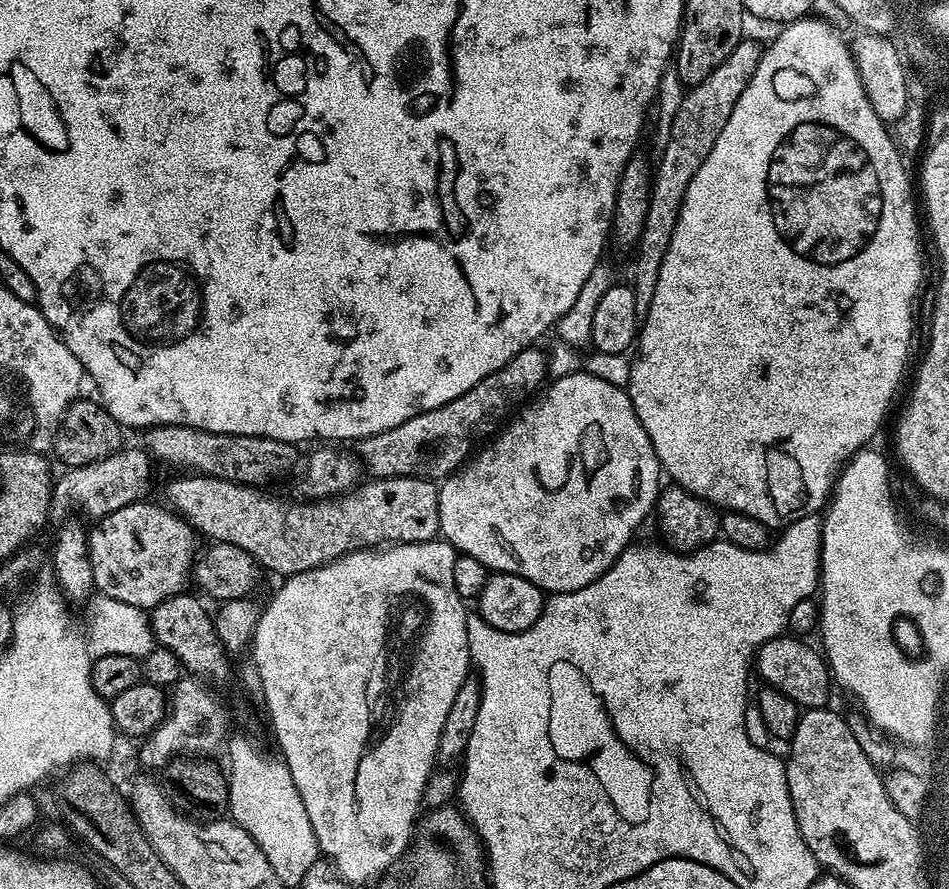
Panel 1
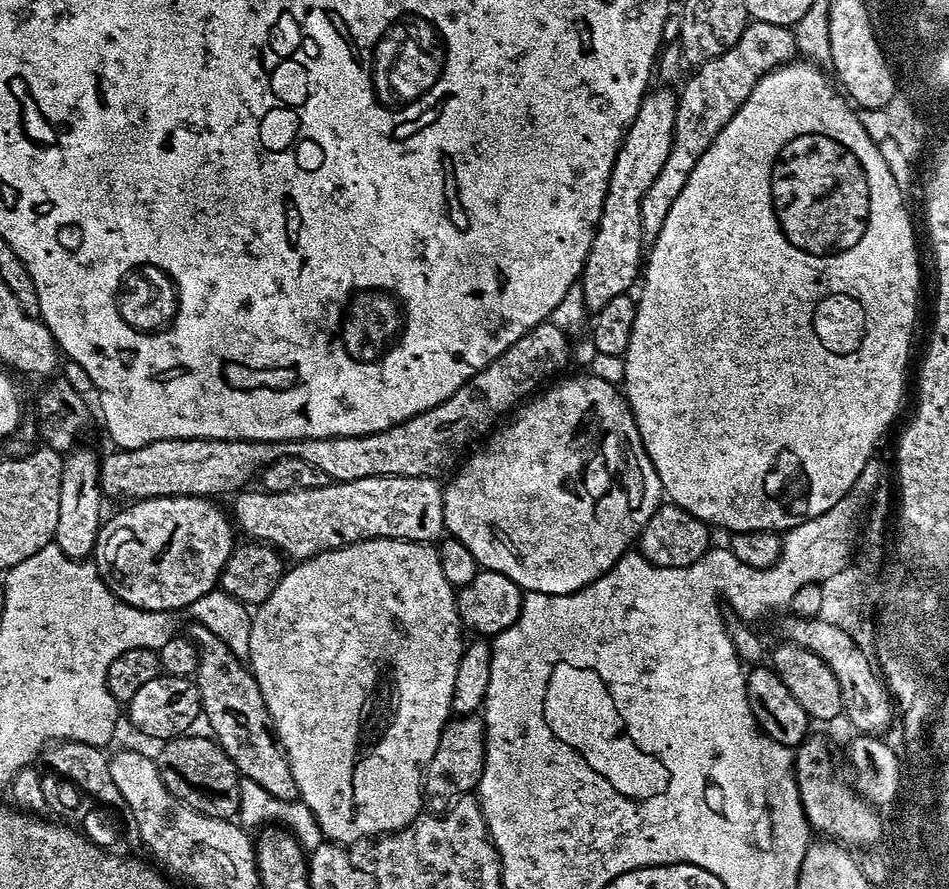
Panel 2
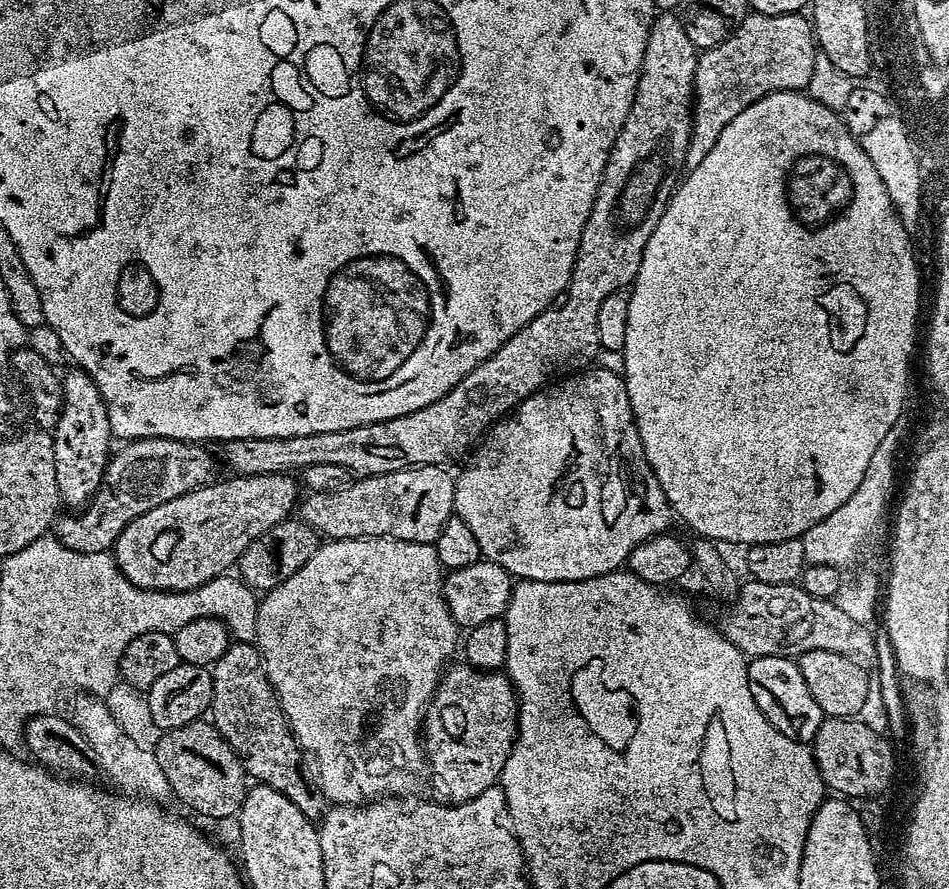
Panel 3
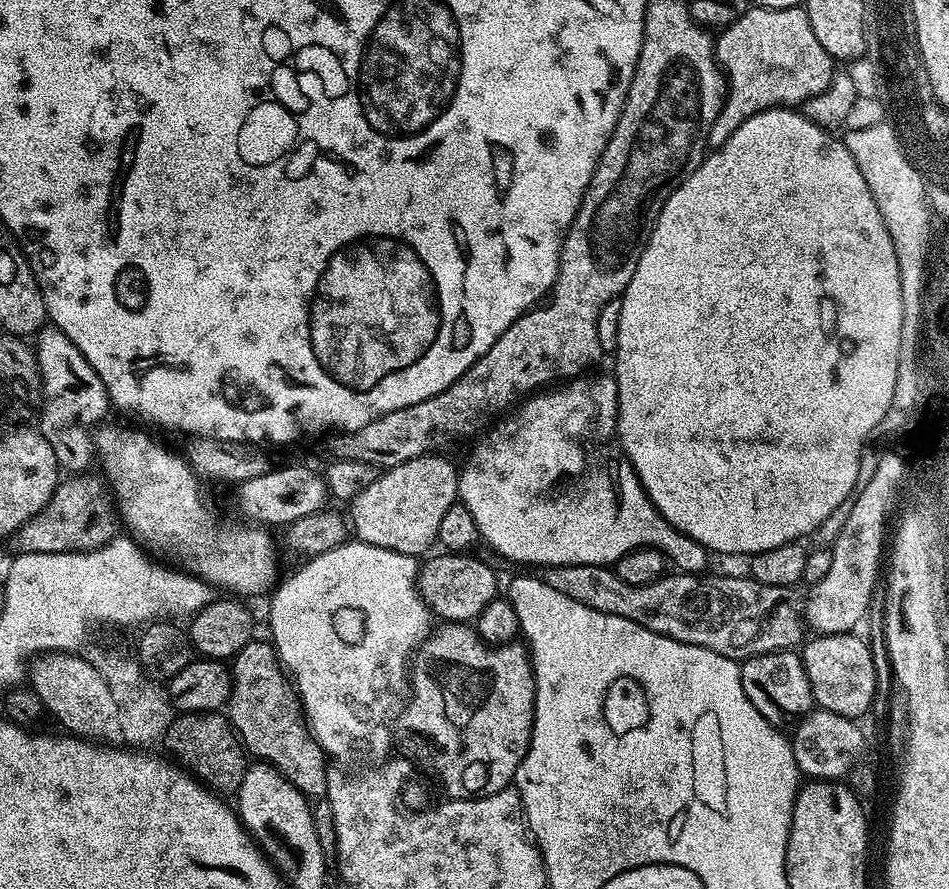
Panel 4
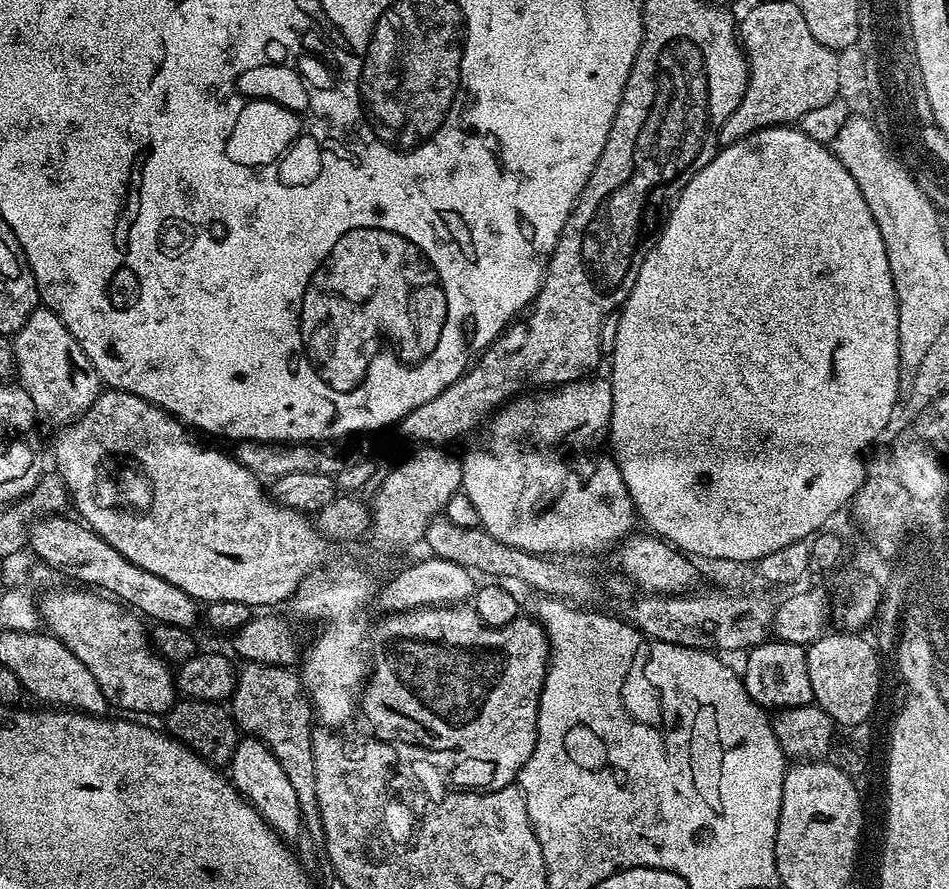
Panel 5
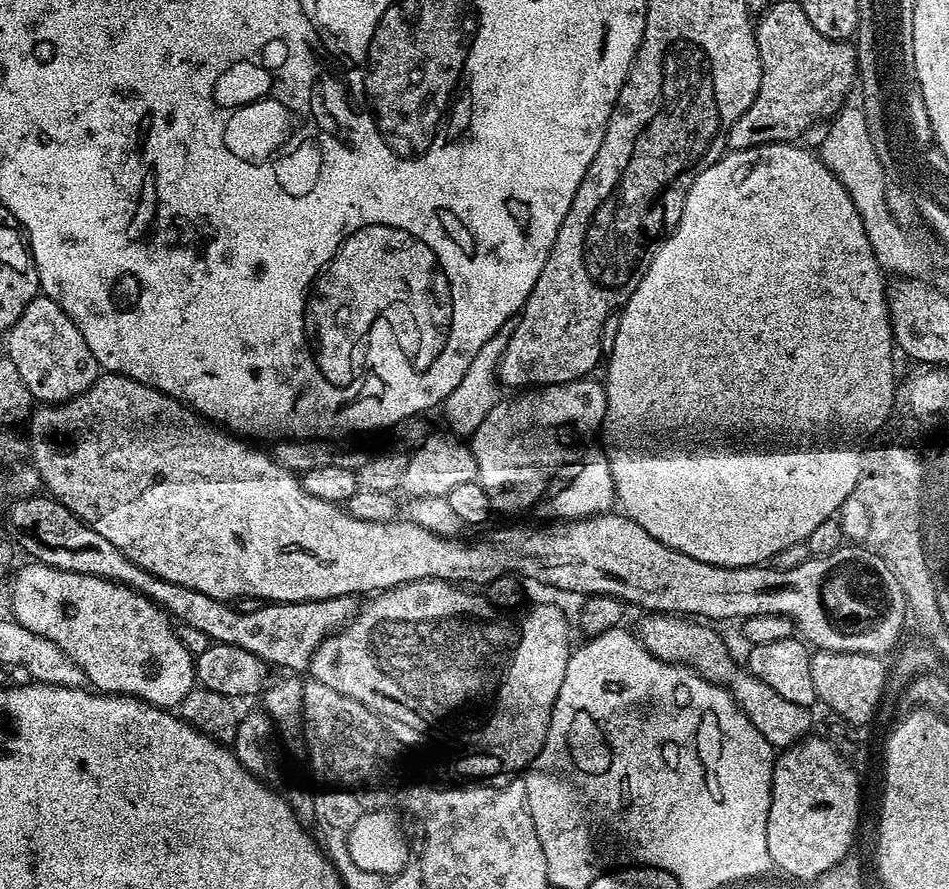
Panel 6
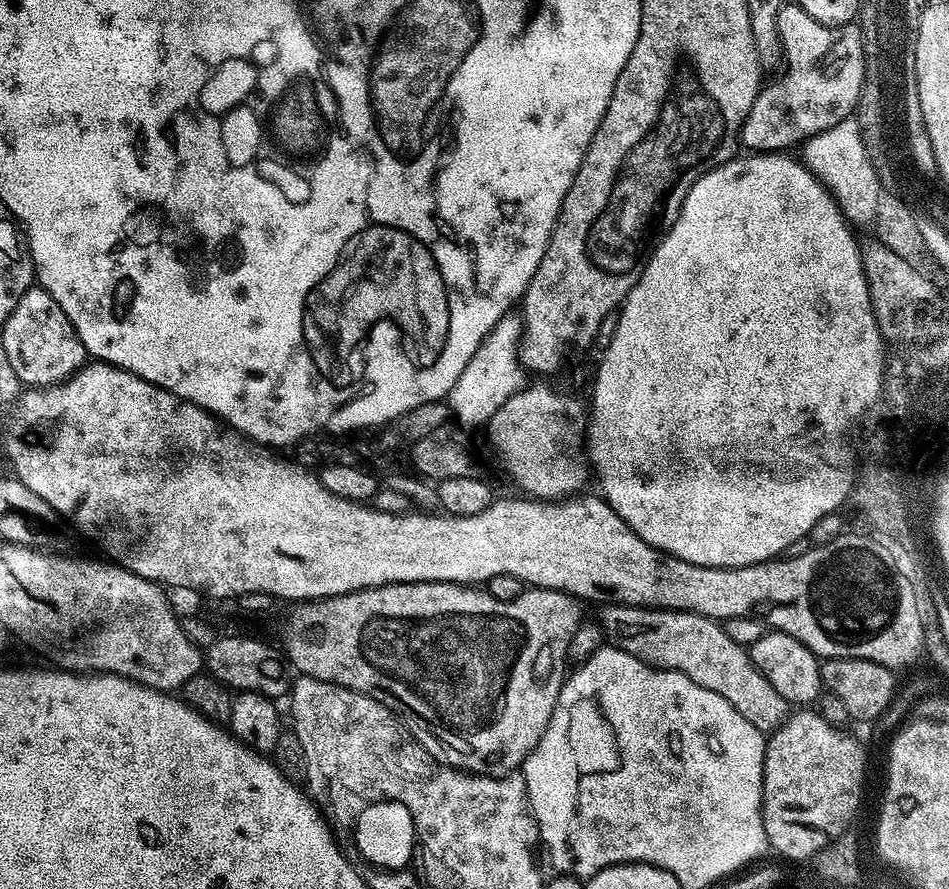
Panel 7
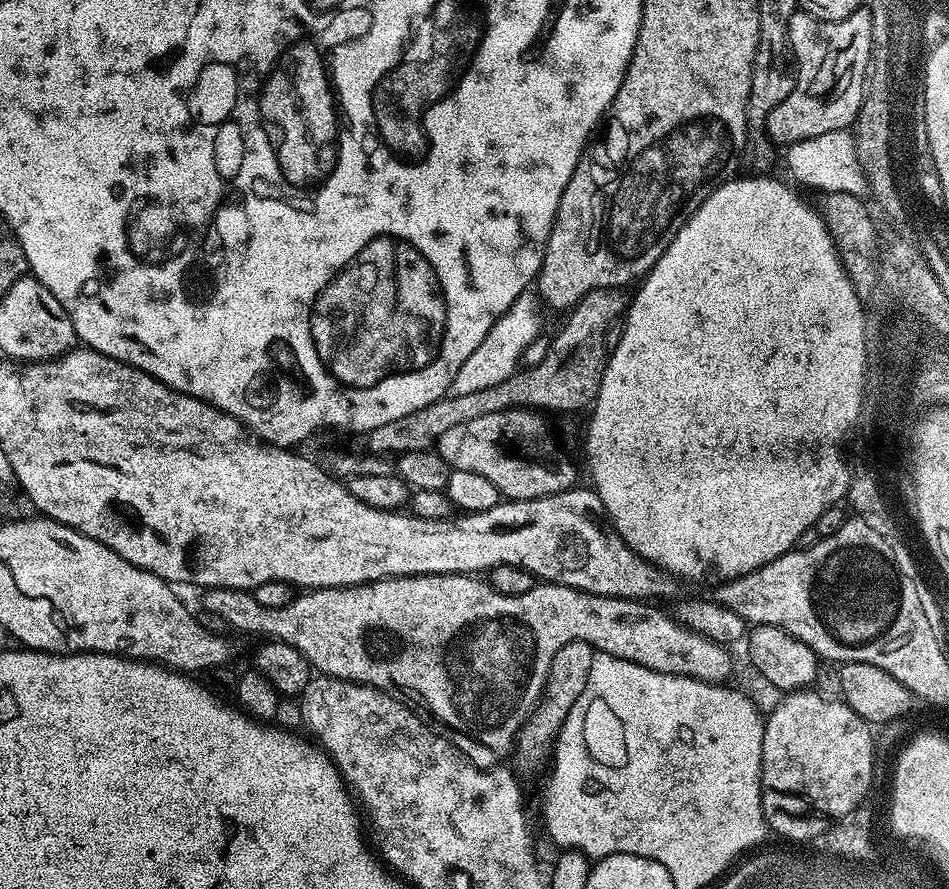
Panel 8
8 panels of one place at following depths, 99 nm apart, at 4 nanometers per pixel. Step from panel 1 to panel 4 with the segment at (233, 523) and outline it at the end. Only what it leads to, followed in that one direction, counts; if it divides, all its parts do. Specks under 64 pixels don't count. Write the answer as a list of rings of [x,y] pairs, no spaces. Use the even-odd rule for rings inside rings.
[[[429,454],[414,458],[410,462],[402,462],[398,466],[387,469],[372,485],[362,488],[350,504],[352,507],[350,528],[355,539],[362,544],[373,544],[407,556],[419,557],[420,552],[426,551],[428,543],[436,540],[438,526],[442,518],[446,518],[446,510],[450,510],[450,506],[458,500],[457,465],[452,465],[442,457],[443,455],[440,454]]]

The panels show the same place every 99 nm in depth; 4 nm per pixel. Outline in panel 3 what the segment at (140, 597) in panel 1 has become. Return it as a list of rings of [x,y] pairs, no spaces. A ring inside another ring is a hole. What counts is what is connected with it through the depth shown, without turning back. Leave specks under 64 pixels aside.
[[[293,475],[228,479],[179,495],[139,515],[123,528],[113,544],[112,556],[132,585],[158,592],[197,589],[227,573],[254,539],[289,519],[299,505],[300,486]]]

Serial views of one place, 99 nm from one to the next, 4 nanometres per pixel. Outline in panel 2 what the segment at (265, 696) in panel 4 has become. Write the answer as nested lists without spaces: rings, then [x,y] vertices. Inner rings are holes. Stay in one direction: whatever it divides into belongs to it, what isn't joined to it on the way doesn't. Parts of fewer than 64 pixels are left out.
[[[192,622],[189,625],[186,635],[199,649],[194,679],[200,691],[203,719],[208,719],[212,727],[211,735],[230,762],[234,762],[236,771],[243,779],[258,782],[266,794],[279,800],[297,799],[296,783],[288,765],[288,757],[276,738],[262,690],[258,690],[258,682],[252,677],[251,667],[238,659],[226,642],[210,634],[204,624]]]

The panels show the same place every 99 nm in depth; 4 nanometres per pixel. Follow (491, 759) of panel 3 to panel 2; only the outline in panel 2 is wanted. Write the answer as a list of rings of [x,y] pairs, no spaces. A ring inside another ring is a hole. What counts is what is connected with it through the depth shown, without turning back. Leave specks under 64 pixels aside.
[[[475,715],[452,718],[445,724],[438,742],[438,750],[424,770],[423,807],[429,813],[439,813],[445,806],[471,793],[479,785],[480,775],[484,769],[484,730],[483,719]]]

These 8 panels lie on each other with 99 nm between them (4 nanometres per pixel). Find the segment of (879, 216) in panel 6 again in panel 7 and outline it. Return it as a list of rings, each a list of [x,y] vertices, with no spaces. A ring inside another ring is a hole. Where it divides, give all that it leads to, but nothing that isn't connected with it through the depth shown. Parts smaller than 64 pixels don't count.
[[[855,118],[838,122],[838,126],[822,130],[822,134],[814,134],[802,145],[804,167],[832,193],[844,219],[853,225],[858,220],[867,220],[872,215],[876,202],[876,179],[872,175],[872,169],[868,167],[868,161],[864,160],[865,149],[859,122]]]

